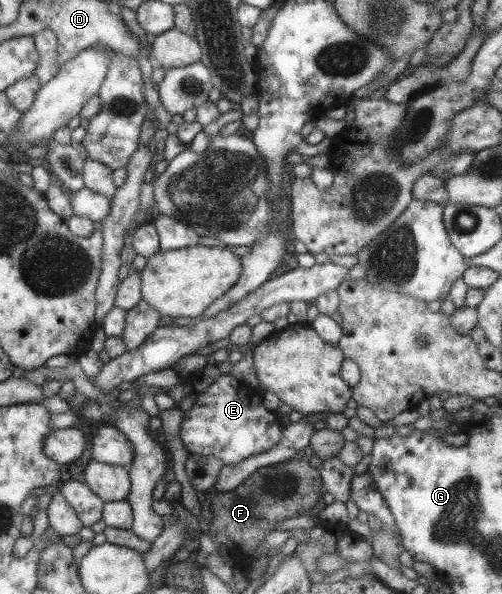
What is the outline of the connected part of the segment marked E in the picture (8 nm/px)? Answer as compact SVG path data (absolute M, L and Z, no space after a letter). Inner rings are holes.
M220 374L196 394L193 406L178 417L178 437L189 454L212 455L224 464L240 462L249 455L258 455L282 435L283 427L276 412L261 409L262 396L232 375Z

